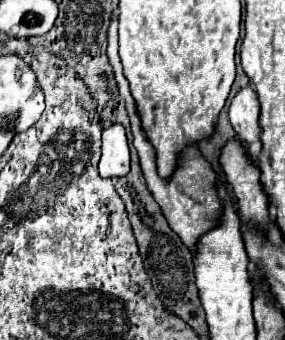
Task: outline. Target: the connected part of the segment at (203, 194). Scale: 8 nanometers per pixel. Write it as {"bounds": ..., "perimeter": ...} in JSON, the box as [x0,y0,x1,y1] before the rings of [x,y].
{"bounds":[108,16,222,254],"perimeter":[[[114,16],[112,24],[110,24],[110,30],[108,30],[108,58],[110,58],[110,64],[112,64],[114,72],[116,72],[120,94],[126,100],[126,108],[130,112],[132,134],[134,134],[134,148],[138,150],[138,156],[140,156],[142,174],[146,178],[150,194],[158,202],[158,206],[160,206],[164,218],[168,220],[170,228],[178,234],[182,244],[186,244],[188,250],[192,254],[196,254],[196,244],[202,238],[202,234],[206,234],[206,232],[210,232],[210,228],[218,226],[218,222],[222,218],[222,200],[220,200],[218,190],[216,190],[216,174],[214,174],[214,170],[210,168],[210,164],[204,160],[204,156],[200,154],[200,150],[196,146],[190,146],[186,150],[186,154],[184,154],[186,158],[182,158],[180,168],[176,168],[174,176],[168,182],[162,180],[156,174],[156,154],[154,154],[154,148],[148,142],[148,138],[146,138],[146,134],[144,134],[144,130],[140,126],[140,120],[138,120],[138,114],[136,114],[136,106],[134,106],[134,100],[132,100],[130,90],[128,90],[128,82],[126,82],[124,74],[122,74],[122,64],[120,64],[120,58],[118,58],[118,32],[116,32],[116,28],[118,28],[118,18]]]}

